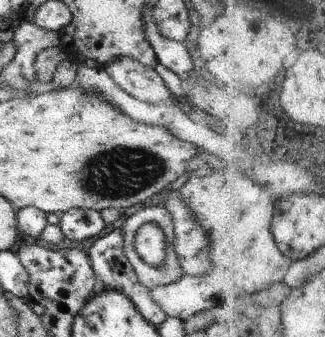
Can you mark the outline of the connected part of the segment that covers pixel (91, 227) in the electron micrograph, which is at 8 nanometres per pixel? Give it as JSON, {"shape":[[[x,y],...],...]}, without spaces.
{"shape":[[[70,209],[62,214],[58,215],[60,221],[57,226],[62,232],[62,235],[70,241],[82,242],[84,240],[90,240],[94,236],[98,236],[103,229],[104,224],[99,216],[98,211],[94,210],[82,210],[82,209]]]}

